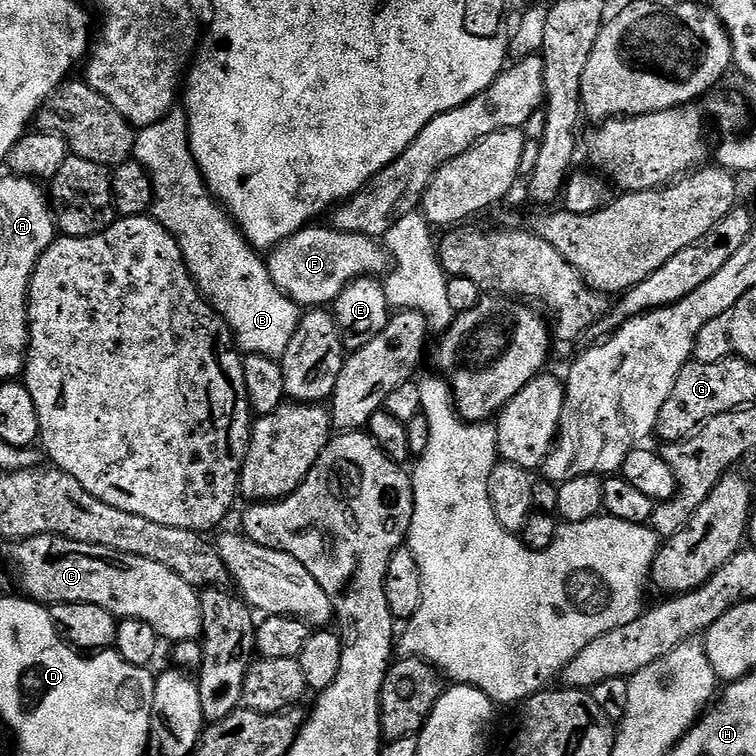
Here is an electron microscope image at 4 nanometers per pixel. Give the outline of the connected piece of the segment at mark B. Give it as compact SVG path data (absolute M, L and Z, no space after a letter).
M173 110L158 122L139 129L132 155L152 179L150 209L152 219L159 222L170 233L174 242L178 242L188 273L192 275L196 287L199 288L204 299L211 304L217 316L222 317L228 324L237 349L244 354L283 358L286 354L286 346L290 346L290 338L294 338L300 325L302 309L282 290L278 290L278 286L274 286L265 257L245 240L235 220L224 211L216 197L212 195L212 191L208 189L208 185L205 184L204 175L196 165L190 146L188 113L183 110Z

